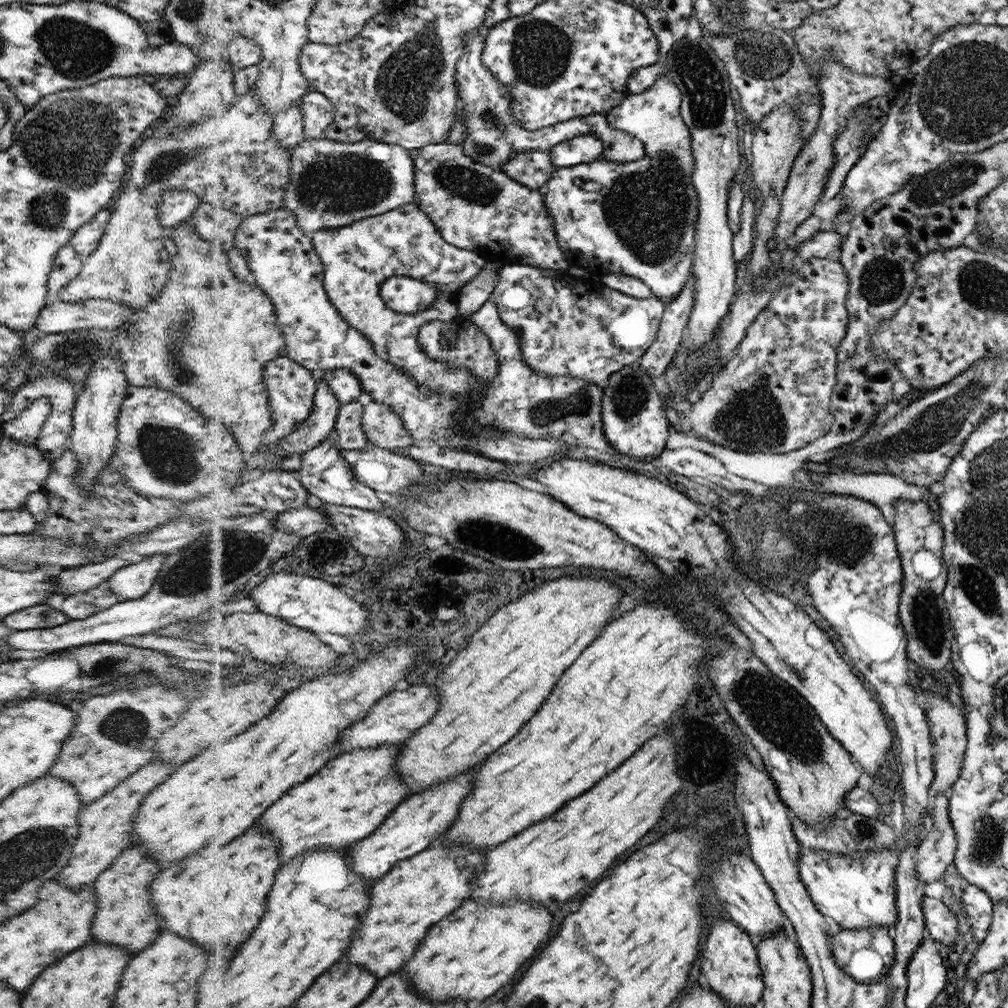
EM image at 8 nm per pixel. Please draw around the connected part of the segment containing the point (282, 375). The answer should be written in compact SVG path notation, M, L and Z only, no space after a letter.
M289 357L278 358L267 363L265 372L265 382L269 392L270 406L275 419L275 426L267 437L264 437L264 445L258 449L257 454L262 454L268 450L268 446L282 442L284 438L292 437L306 425L312 417L312 412L316 408L316 396L319 390L319 378L317 373L295 362Z

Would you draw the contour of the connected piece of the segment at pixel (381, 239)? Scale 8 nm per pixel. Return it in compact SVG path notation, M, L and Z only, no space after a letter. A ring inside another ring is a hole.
M415 202L380 216L356 221L351 225L319 230L312 237L316 250L319 251L327 267L325 282L331 300L351 326L354 326L357 330L360 330L360 333L364 333L372 340L377 354L381 358L400 369L406 370L420 384L428 384L436 392L442 392L442 394L448 394L448 396L470 392L472 388L482 384L482 379L478 375L474 375L470 369L457 368L445 360L435 360L420 345L420 333L424 326L435 321L455 322L461 317L459 314L460 290L467 282L478 277L483 270L486 260L482 256L448 242L431 215L422 210ZM395 276L412 277L438 286L439 295L436 303L431 308L418 313L408 314L392 310L388 307L387 300L383 298L383 286L389 278Z

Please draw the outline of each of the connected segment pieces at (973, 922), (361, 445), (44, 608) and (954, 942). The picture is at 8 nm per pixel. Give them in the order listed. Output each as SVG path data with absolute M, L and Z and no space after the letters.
M968 885L961 896L961 900L968 925L972 929L978 928L978 930L988 931L994 916L994 904L990 895L980 887Z
M358 400L342 406L336 428L342 442L342 448L364 450L372 446L372 442L363 428L365 410L365 406Z
M45 603L17 610L2 619L8 628L16 630L45 629L60 626L69 620L64 612Z
M925 896L922 899L922 913L926 933L937 940L942 949L955 951L962 945L958 922L944 902Z

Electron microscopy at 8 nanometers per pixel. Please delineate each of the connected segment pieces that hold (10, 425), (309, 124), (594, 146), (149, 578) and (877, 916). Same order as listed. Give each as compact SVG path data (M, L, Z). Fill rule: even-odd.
M40 397L28 403L20 416L3 423L5 434L20 444L35 444L40 439L44 420L50 412L49 400Z
M312 92L302 97L302 107L306 113L307 140L326 139L328 128L336 122L336 105L326 94Z
M586 134L561 142L548 153L551 155L551 162L559 168L593 161L603 150L602 140L596 134Z
M168 554L147 555L137 564L130 563L120 568L105 582L105 588L125 600L142 598L157 579Z
M903 831L888 848L864 850L861 853L842 855L802 848L800 852L800 878L811 894L818 910L828 916L842 929L866 929L868 927L892 928L896 919L894 894L896 894L896 868L900 855L905 852L911 840L906 840Z

